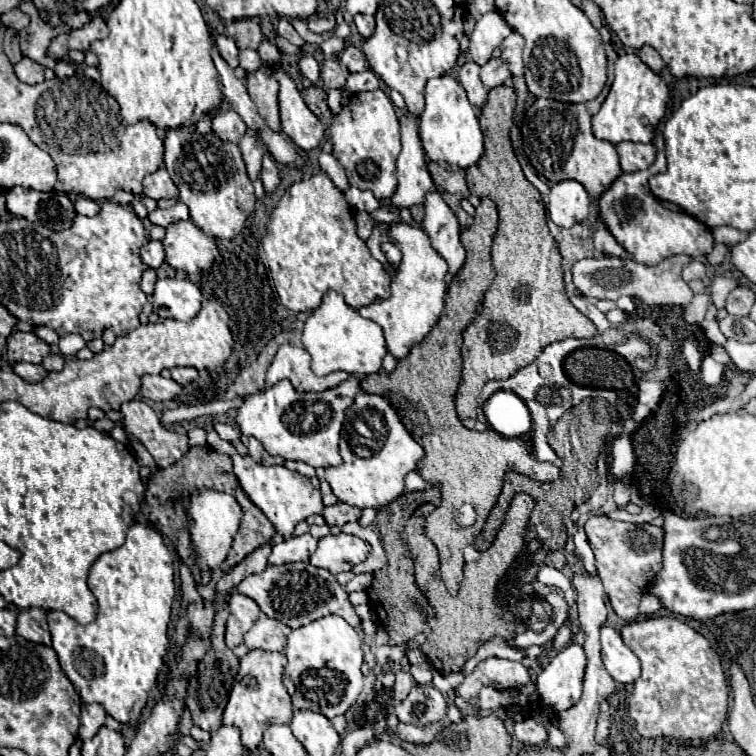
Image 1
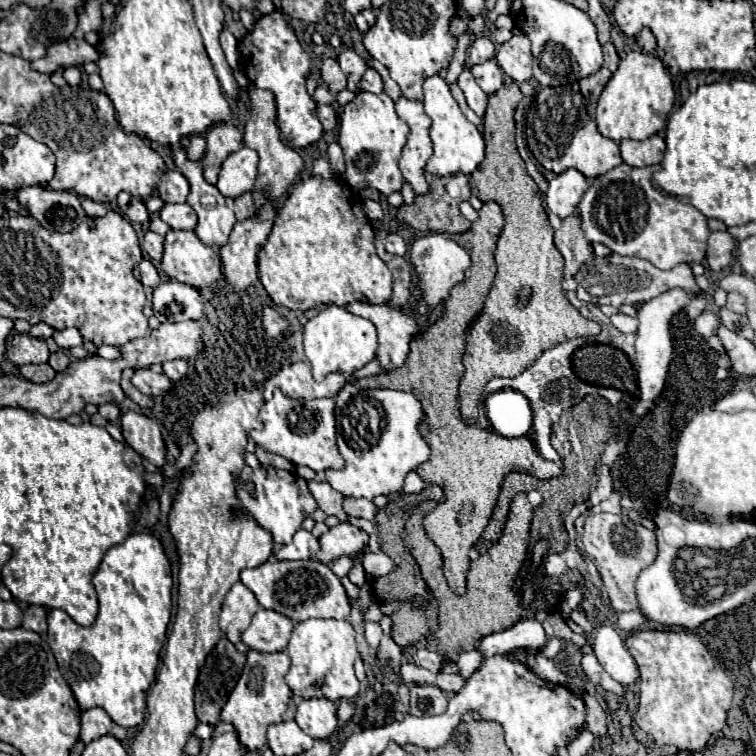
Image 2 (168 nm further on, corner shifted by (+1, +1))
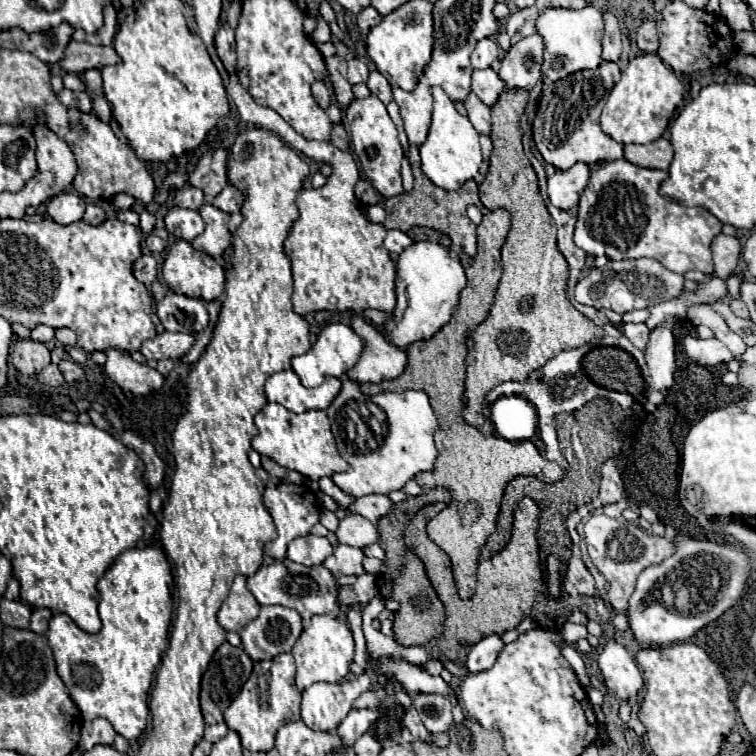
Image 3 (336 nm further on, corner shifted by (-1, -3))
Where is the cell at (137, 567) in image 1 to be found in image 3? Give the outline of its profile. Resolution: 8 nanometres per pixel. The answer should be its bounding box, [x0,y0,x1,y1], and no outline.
[46,548,172,740]

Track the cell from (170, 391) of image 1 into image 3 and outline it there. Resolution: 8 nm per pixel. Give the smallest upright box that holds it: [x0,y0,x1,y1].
[104,350,164,394]

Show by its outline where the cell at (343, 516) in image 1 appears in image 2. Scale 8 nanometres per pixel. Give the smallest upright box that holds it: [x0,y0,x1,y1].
[344,498,376,520]

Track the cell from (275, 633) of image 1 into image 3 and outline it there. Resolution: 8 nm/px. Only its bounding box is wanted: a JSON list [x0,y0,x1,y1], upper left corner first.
[240,606,300,662]

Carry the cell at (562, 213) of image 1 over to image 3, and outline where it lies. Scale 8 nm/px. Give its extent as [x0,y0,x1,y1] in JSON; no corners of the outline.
[548,162,590,210]

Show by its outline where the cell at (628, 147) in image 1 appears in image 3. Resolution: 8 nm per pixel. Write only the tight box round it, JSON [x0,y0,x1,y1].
[624,138,674,170]

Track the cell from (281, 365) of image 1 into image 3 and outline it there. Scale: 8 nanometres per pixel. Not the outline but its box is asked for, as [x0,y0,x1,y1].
[266,370,340,414]

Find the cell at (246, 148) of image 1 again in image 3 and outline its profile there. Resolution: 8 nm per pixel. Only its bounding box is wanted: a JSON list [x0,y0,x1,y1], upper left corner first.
[212,188,244,214]

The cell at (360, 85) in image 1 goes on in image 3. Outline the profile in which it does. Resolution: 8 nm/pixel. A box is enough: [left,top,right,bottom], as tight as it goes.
[368,72,392,104]

